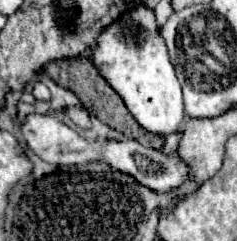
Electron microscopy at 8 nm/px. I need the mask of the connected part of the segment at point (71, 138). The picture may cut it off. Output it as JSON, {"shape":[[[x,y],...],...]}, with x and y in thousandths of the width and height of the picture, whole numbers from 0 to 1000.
{"shape":[[[114,473],[105,506],[89,515],[89,556],[114,589],[114,606],[190,672],[241,680],[241,689],[333,689],[376,672],[443,672],[468,697],[561,730],[603,763],[612,780],[637,780],[646,797],[696,805],[738,780],[755,780],[797,739],[797,689],[755,656],[747,631],[696,639],[688,622],[646,622],[595,606],[578,581],[468,581],[468,573],[409,573],[409,581],[359,581],[342,556],[325,556],[316,531],[283,523],[266,498],[249,498],[224,473]]]}

